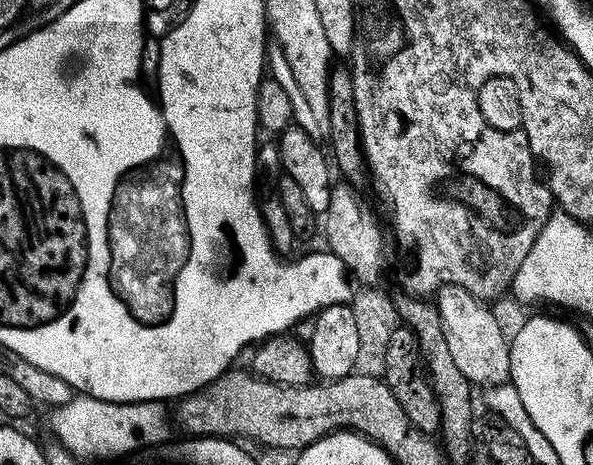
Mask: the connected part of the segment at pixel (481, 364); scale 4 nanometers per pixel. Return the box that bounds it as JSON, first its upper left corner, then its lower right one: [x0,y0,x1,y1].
[435,284,510,388]

